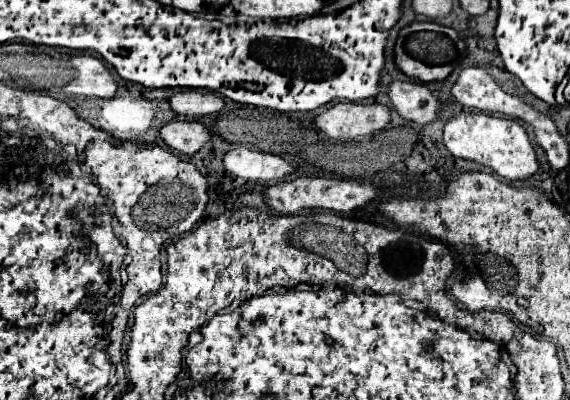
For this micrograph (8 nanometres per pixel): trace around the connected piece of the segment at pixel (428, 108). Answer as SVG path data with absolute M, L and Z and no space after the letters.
M393 80L387 88L387 98L389 98L393 110L397 110L399 116L405 120L425 126L437 118L439 100L421 82Z

